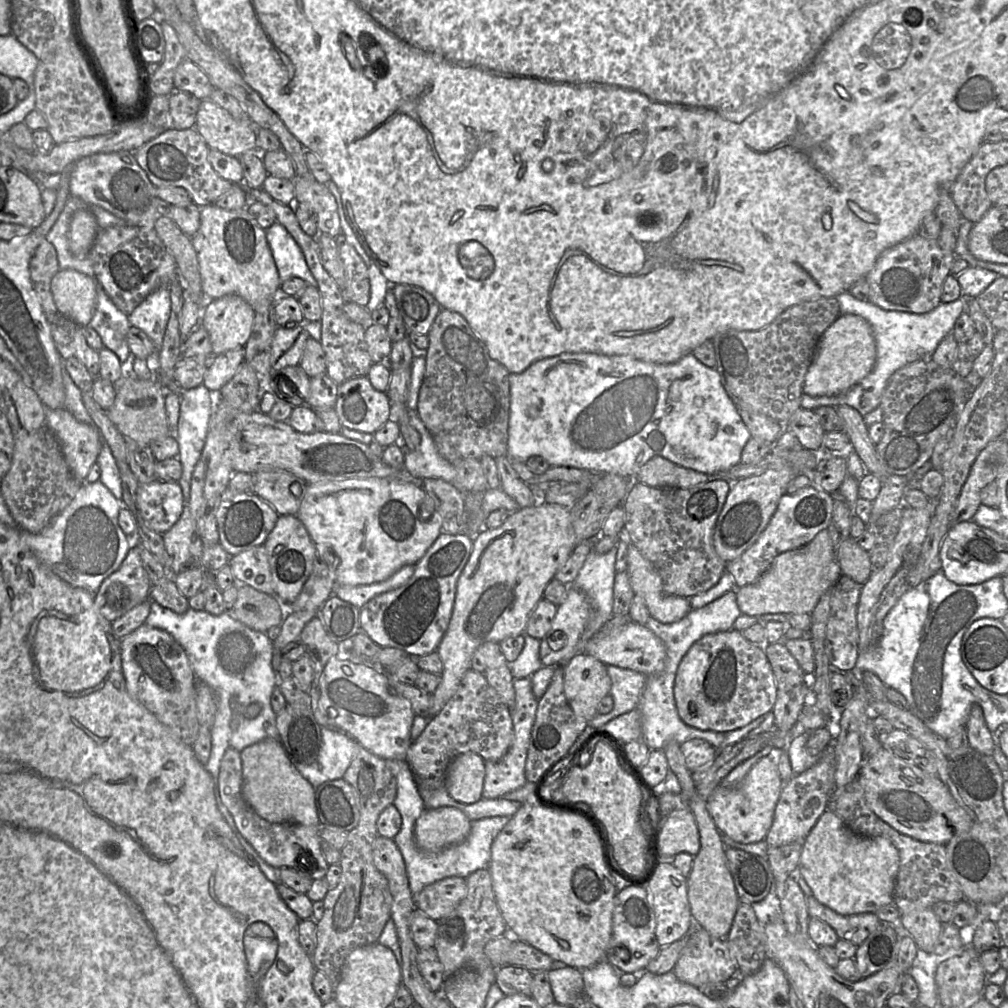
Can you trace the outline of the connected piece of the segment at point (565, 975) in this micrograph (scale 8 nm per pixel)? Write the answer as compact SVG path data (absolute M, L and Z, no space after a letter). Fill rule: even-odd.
M566 966L549 970L547 976L557 1004L577 1006L585 999L581 970Z

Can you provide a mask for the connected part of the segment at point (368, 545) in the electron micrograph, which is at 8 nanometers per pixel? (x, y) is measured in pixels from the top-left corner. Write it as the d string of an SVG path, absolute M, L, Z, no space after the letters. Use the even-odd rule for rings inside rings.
M389 477L350 478L308 484L296 516L315 545L329 546L338 556L337 585L368 585L388 579L403 566L415 565L442 532L441 516L421 485ZM422 503L425 505L424 512L431 513L428 520L420 518Z

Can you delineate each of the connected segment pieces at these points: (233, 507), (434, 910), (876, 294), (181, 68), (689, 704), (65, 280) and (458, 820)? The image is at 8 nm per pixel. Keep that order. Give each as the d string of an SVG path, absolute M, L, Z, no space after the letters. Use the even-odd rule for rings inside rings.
M227 489L222 493L216 510L219 543L231 556L264 544L274 528L279 514L256 494L246 495Z
M447 877L427 885L415 895L418 911L439 921L453 912L467 894L466 879Z
M918 233L884 250L877 258L873 268L864 277L869 285L869 302L886 310L909 313L927 313L941 303L941 293L945 279L951 274L956 255L944 251L937 240L926 239Z
M188 58L177 66L173 84L174 90L188 92L200 100L209 98L214 89L204 71Z
M741 631L707 634L681 660L674 683L680 719L700 730L729 732L773 710L778 688L764 646L748 641Z
M60 269L52 278L51 292L63 316L80 327L89 325L97 299L93 277L73 269Z
M451 806L425 809L415 822L414 840L428 853L463 842L469 835L471 821L459 809Z

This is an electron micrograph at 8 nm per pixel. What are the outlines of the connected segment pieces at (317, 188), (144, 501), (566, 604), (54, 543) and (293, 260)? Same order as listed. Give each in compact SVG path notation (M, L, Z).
M310 175L295 176L294 204L306 204L316 214L319 234L333 238L342 233L335 197L328 187Z
M156 479L140 484L137 490L137 508L145 524L152 531L164 534L179 520L185 507L178 482Z
M570 585L566 599L557 606L549 631L540 640L539 657L543 666L564 667L574 656L573 650L590 614L591 608L585 594Z
M101 481L83 483L70 504L42 532L32 534L19 529L21 543L61 580L95 594L133 547L118 524L122 506Z
M276 221L265 229L265 232L280 282L290 278L301 278L307 284L317 287L317 282L307 266L301 248L287 229Z

